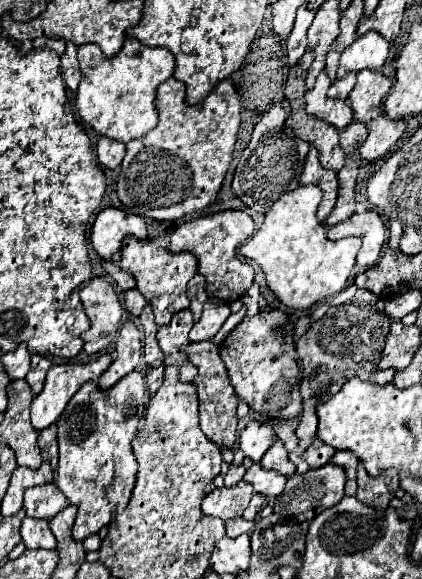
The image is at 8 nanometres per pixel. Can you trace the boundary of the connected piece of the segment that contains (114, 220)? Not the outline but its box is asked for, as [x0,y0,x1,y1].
[91,208,147,262]

